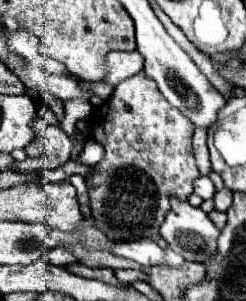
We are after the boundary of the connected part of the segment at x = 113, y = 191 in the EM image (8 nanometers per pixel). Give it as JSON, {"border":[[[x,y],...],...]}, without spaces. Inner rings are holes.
{"border":[[[137,73],[125,81],[121,81],[113,97],[109,97],[103,105],[93,109],[89,125],[91,139],[97,141],[105,149],[105,157],[89,169],[85,175],[85,183],[89,189],[89,207],[93,213],[95,227],[111,241],[137,241],[141,237],[157,239],[159,237],[159,225],[163,223],[171,197],[179,197],[181,201],[187,201],[187,197],[193,193],[193,181],[201,175],[195,163],[195,157],[191,153],[191,137],[193,137],[193,125],[179,113],[175,107],[167,103],[167,99],[159,93],[155,81],[147,79],[143,73]]]}

